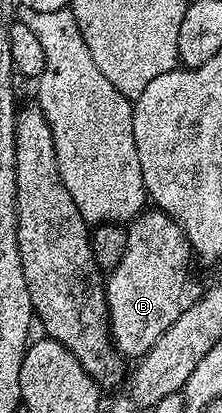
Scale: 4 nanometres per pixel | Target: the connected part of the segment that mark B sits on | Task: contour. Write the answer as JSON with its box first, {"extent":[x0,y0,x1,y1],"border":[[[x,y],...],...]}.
{"extent":[105,208,192,360],"border":[[[157,208],[147,209],[133,219],[125,231],[125,236],[126,247],[120,264],[115,270],[109,271],[105,279],[106,306],[110,309],[110,337],[114,339],[119,354],[127,359],[138,360],[149,352],[184,309],[182,289],[186,286],[186,273],[190,270],[192,251],[178,219]]]}

